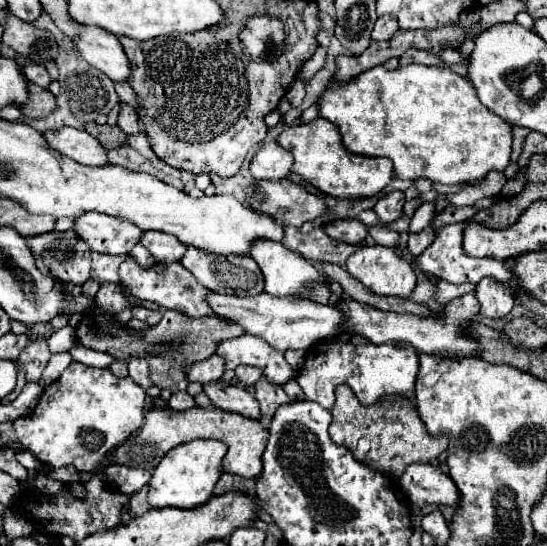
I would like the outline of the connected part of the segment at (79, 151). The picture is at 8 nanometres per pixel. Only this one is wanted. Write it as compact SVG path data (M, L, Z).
M62 127L56 131L44 133L44 139L52 149L58 149L62 155L68 155L70 159L82 163L82 165L108 165L106 149L98 143L96 137L92 137L86 131L78 131L74 127Z

